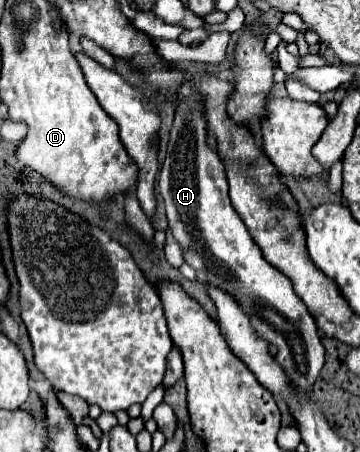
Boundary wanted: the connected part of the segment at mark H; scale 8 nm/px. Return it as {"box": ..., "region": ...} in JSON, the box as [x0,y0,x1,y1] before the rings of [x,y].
{"box":[159,97,325,397],"region":[[[189,97],[175,109],[167,157],[159,175],[159,191],[165,201],[171,233],[181,245],[185,263],[197,271],[199,279],[239,301],[255,333],[277,347],[275,361],[283,367],[293,387],[297,387],[297,393],[309,397],[325,363],[317,325],[305,303],[295,295],[291,281],[263,259],[259,245],[229,201],[225,167],[217,151],[207,147],[205,139],[207,131],[201,109],[195,105],[195,97]]]}

